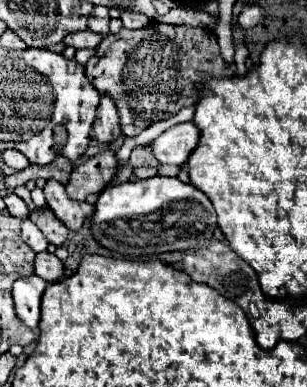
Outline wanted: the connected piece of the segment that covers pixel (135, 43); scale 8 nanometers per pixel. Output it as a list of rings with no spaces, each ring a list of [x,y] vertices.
[[[149,23],[147,27],[141,27],[141,29],[135,29],[135,31],[123,27],[123,29],[117,33],[117,37],[115,37],[115,41],[111,43],[111,47],[103,53],[103,57],[97,57],[97,63],[95,63],[95,65],[91,65],[91,59],[89,59],[89,63],[85,65],[85,73],[87,73],[87,79],[93,83],[93,87],[95,87],[97,91],[107,93],[109,97],[113,97],[113,101],[115,101],[115,105],[117,105],[117,109],[119,109],[123,135],[127,135],[127,137],[135,137],[135,135],[139,135],[145,127],[149,127],[149,125],[153,125],[153,123],[157,123],[157,121],[169,119],[171,115],[175,115],[175,113],[177,113],[179,109],[183,109],[183,107],[191,107],[193,101],[197,101],[197,97],[195,97],[195,85],[201,85],[201,81],[205,81],[205,77],[233,77],[233,73],[235,73],[235,63],[225,63],[225,61],[223,61],[221,51],[219,51],[219,45],[217,45],[217,37],[215,37],[211,31],[203,29],[203,27],[191,27],[191,25],[167,25],[167,23]]]

